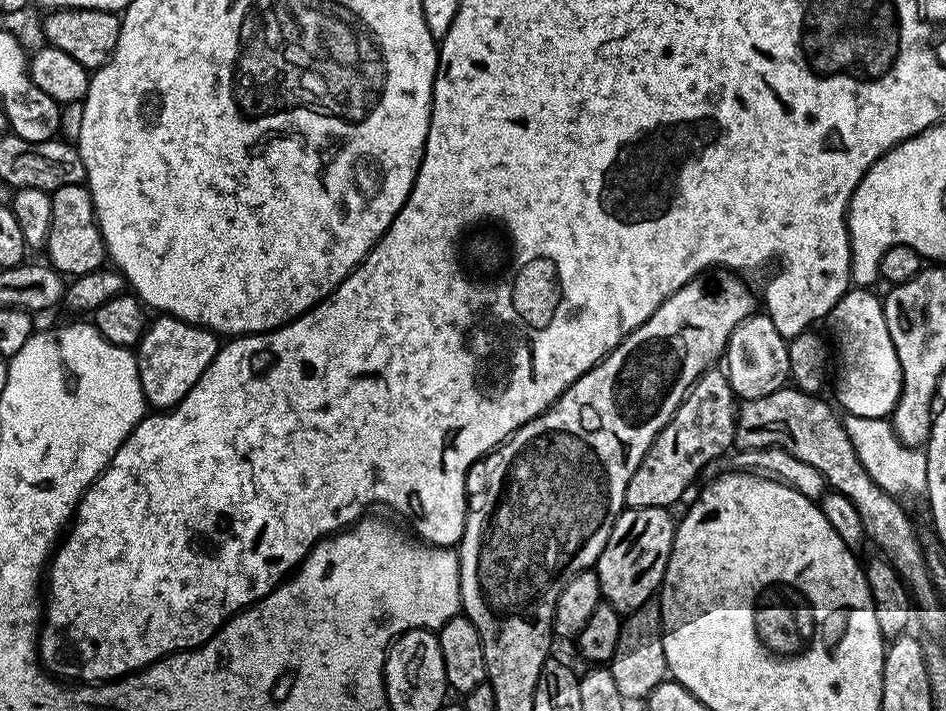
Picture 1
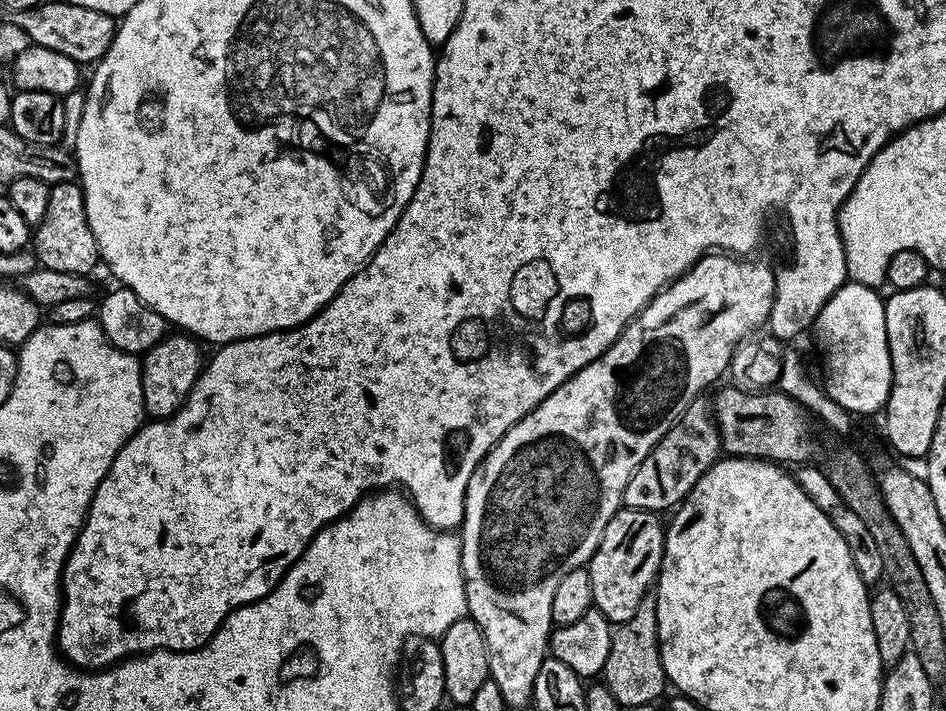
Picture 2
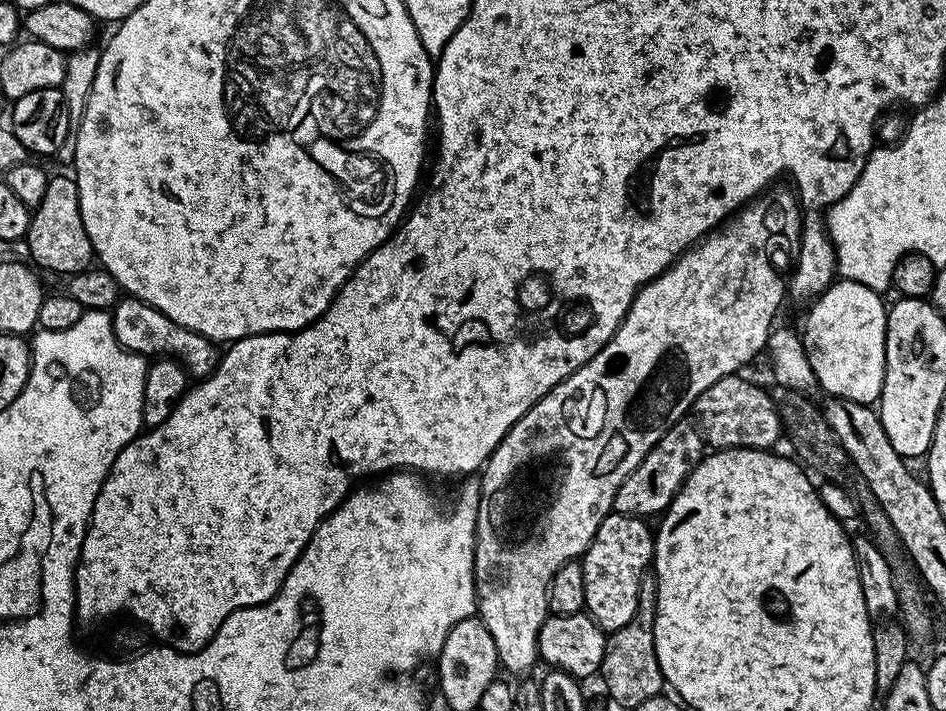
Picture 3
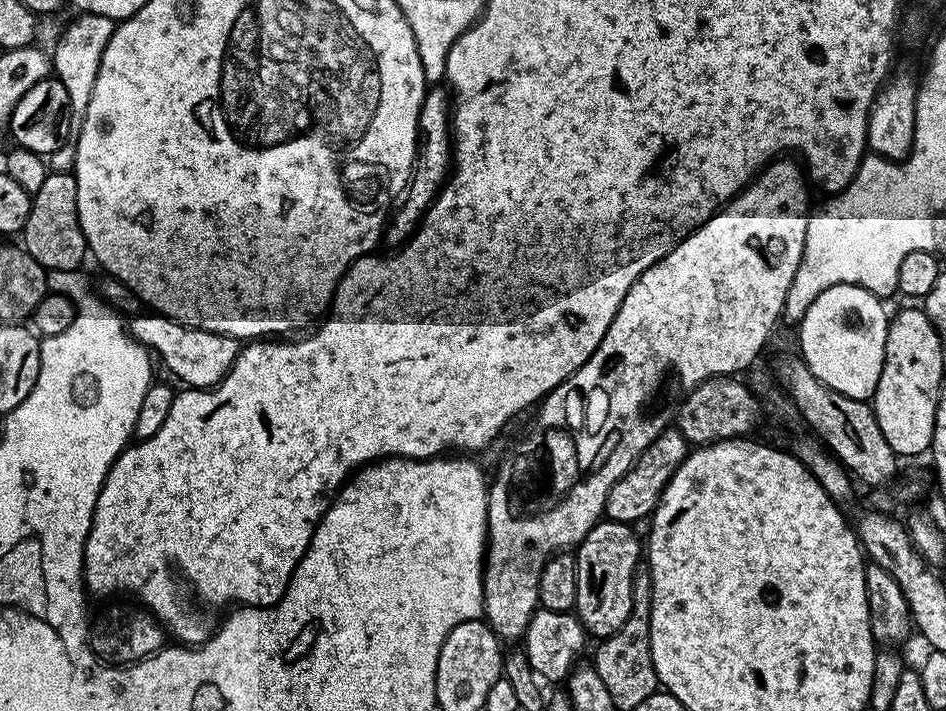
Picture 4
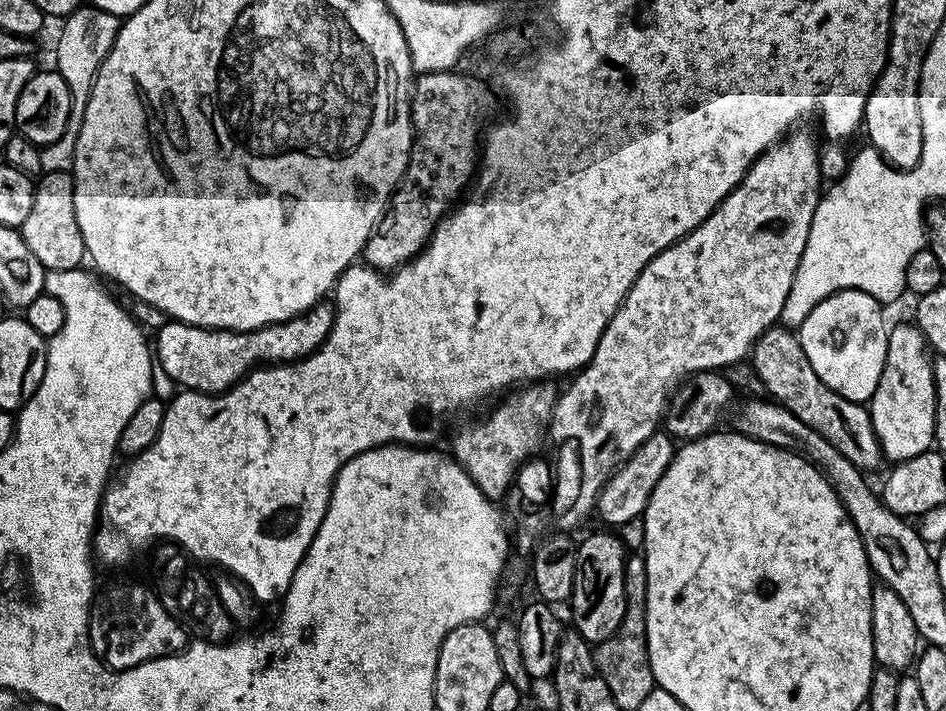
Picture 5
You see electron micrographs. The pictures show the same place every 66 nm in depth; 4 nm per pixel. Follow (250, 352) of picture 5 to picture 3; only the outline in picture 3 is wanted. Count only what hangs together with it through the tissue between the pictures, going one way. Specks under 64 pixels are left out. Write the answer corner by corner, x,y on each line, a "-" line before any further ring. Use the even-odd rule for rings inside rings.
135,298
121,299
120,303
111,309
110,315
112,317
112,329
118,338
118,342
129,352
137,352
139,356
145,358
175,358
196,378
211,376
216,369
218,348
213,341
208,340
202,334
192,332
186,326
178,326
178,322
166,318
166,314
142,303
141,300

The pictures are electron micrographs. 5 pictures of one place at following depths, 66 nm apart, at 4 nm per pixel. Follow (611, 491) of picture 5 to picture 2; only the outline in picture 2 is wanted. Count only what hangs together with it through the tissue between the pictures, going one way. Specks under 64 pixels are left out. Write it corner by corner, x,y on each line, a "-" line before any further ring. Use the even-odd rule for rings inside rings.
697,398
653,446
650,454
646,454
638,470
634,470
630,482
626,482
623,507
657,514
675,509
681,500
688,497
698,478
702,478
702,474
706,474
706,470
710,470
721,456
720,430
716,426
713,405
709,401
707,404
704,398

